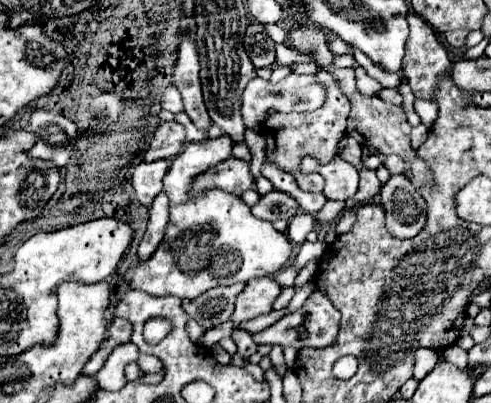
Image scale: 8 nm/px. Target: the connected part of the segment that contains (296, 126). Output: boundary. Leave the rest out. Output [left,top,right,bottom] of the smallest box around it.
[266,69,350,193]

